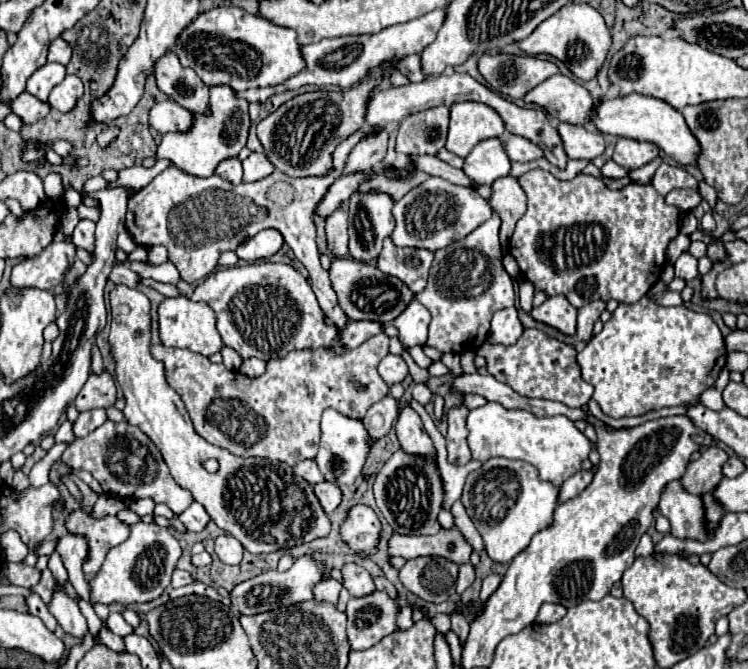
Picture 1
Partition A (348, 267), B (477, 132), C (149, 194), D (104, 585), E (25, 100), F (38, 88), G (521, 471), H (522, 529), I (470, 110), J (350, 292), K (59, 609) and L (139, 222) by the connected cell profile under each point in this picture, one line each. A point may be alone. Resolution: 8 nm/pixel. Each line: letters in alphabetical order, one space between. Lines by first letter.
A J
B I
C L
D
E
F
G H
K

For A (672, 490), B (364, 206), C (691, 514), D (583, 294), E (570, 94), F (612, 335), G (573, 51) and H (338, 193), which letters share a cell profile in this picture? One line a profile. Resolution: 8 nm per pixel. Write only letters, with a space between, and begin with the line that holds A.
A C
B
D
E
F
G
H

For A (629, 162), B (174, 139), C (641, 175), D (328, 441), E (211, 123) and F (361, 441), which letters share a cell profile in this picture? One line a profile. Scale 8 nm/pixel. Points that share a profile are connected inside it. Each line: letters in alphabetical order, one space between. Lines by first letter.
A
B E
C
D F

